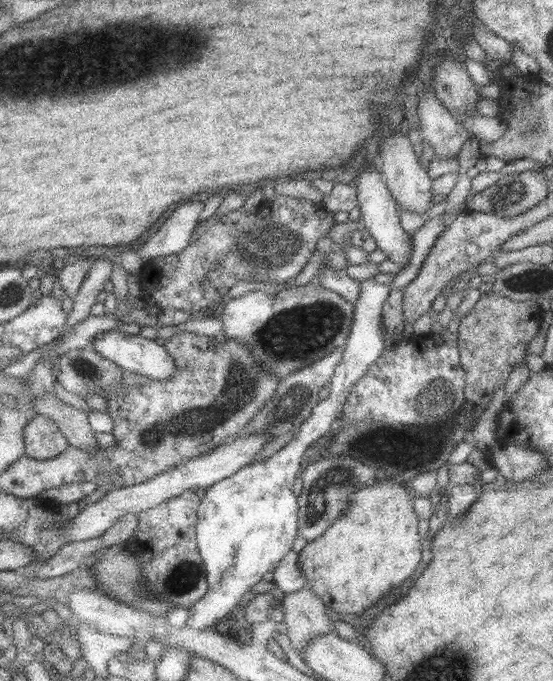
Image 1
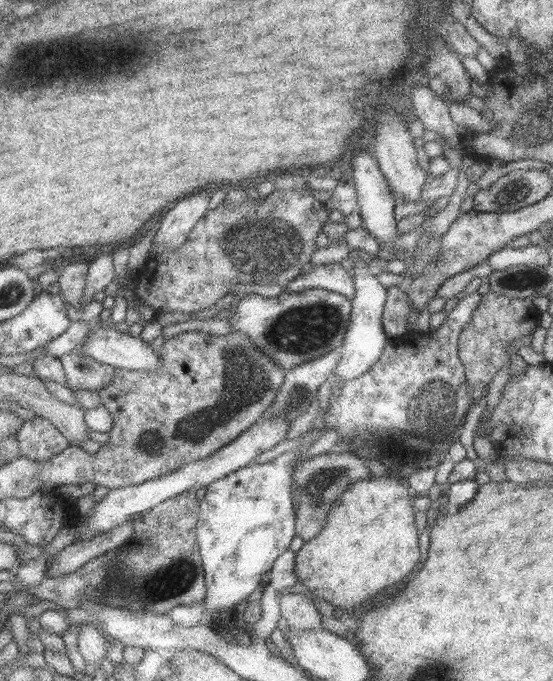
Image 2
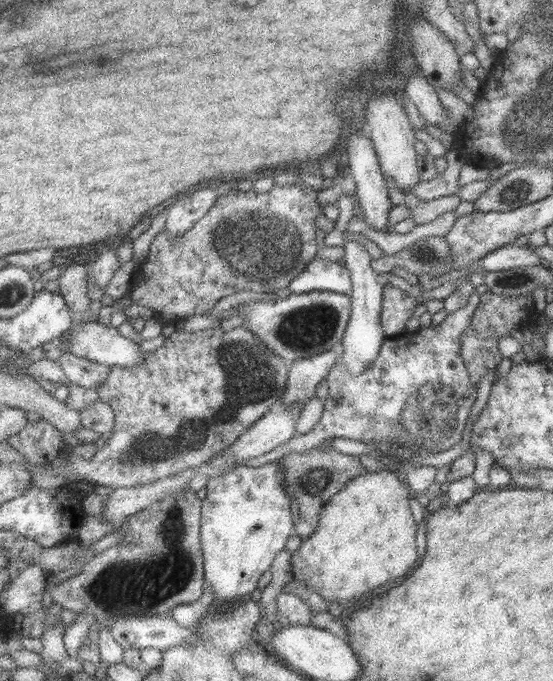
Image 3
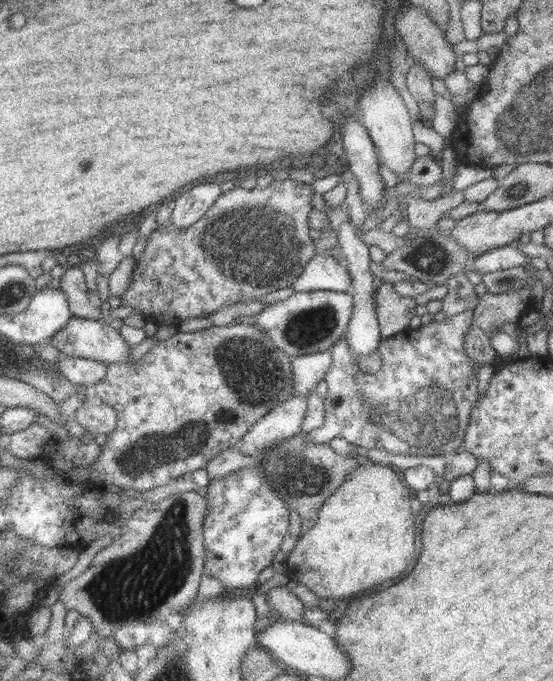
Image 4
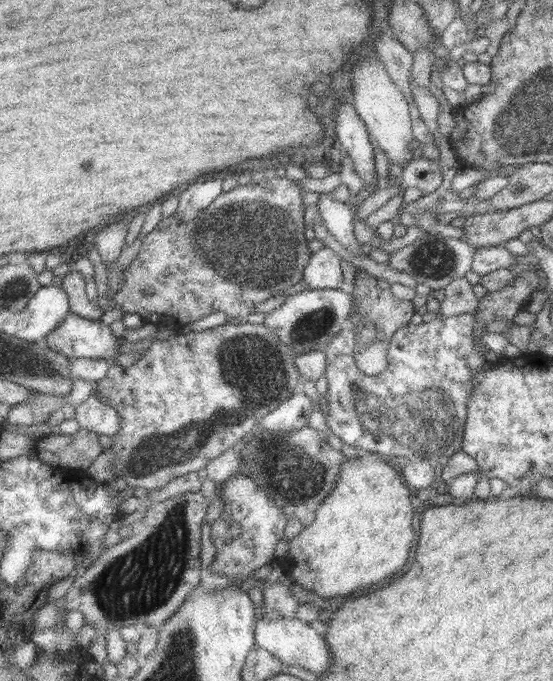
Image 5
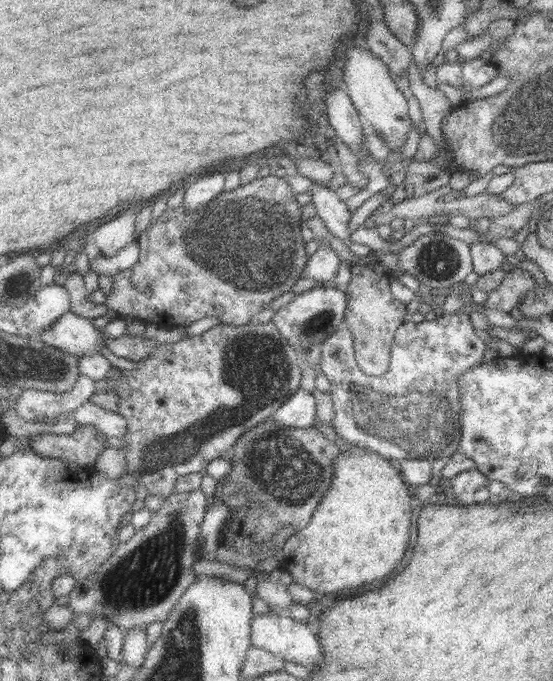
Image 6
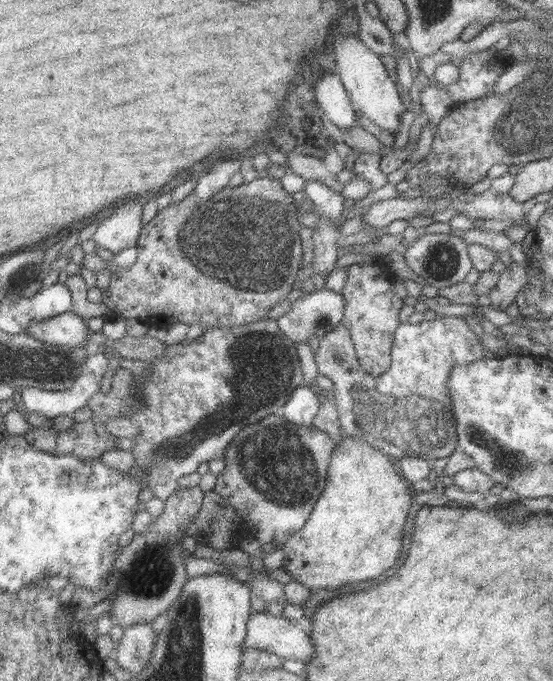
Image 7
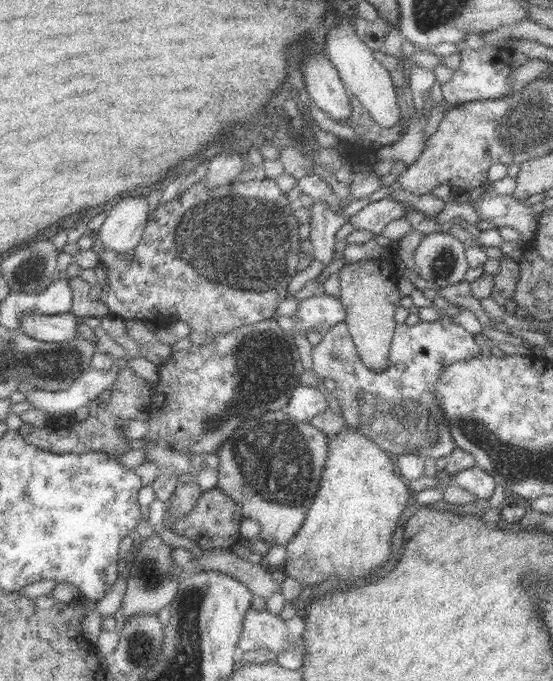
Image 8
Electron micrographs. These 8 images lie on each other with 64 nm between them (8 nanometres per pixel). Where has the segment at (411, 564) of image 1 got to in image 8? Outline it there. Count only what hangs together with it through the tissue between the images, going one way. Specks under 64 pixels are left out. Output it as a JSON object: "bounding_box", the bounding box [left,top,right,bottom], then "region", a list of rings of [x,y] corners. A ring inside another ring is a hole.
{"bounding_box":[284,426,410,589],"region":[[[344,426],[341,433],[331,438],[330,460],[323,476],[319,496],[312,505],[307,521],[296,538],[288,545],[289,557],[284,572],[297,578],[304,584],[311,584],[315,589],[341,585],[350,580],[362,581],[363,576],[370,576],[380,566],[386,564],[391,556],[390,538],[396,530],[396,522],[402,516],[410,500],[406,482],[396,474],[396,466],[388,451],[374,442],[364,431]]]}

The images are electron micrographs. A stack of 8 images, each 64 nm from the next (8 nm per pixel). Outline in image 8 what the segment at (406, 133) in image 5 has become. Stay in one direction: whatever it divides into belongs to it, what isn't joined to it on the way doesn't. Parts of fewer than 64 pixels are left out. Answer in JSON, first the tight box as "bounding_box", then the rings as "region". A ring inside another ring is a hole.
{"bounding_box":[326,23,402,127],"region":[[[348,23],[335,26],[327,36],[326,44],[327,53],[341,72],[350,94],[356,95],[369,108],[380,125],[391,127],[398,124],[402,109],[391,71],[372,46],[360,36],[356,26],[350,26]]]}

